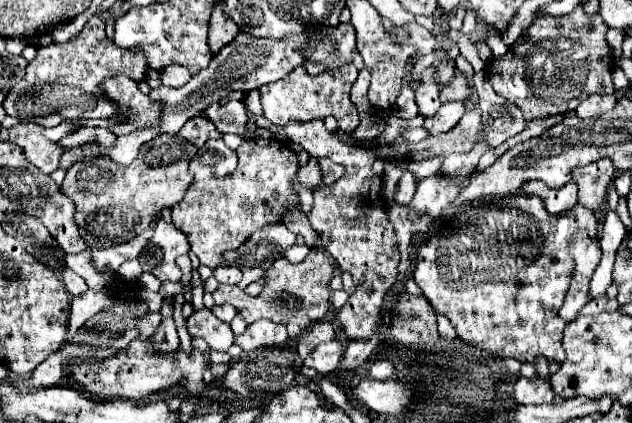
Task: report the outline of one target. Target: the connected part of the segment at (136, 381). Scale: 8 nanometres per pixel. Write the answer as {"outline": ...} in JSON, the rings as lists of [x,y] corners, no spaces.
{"outline":[[[145,313],[137,323],[139,337],[123,353],[109,357],[105,361],[75,363],[75,365],[71,365],[71,379],[75,383],[79,383],[87,393],[91,393],[93,397],[99,397],[99,399],[139,401],[139,399],[145,399],[149,393],[167,389],[175,383],[187,383],[187,395],[205,397],[203,369],[205,369],[205,361],[209,361],[209,351],[207,353],[201,353],[201,351],[183,353],[177,349],[175,353],[167,353],[167,355],[159,357],[149,349],[149,345],[145,341],[147,337],[153,335],[157,325],[159,325],[159,313]]]}

